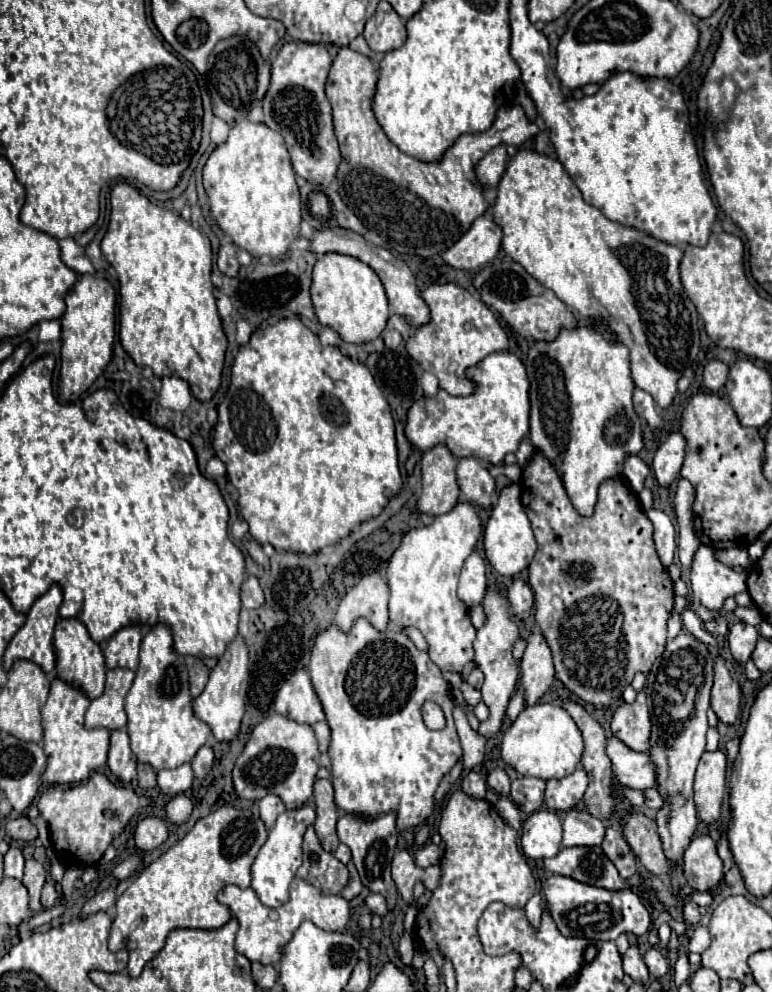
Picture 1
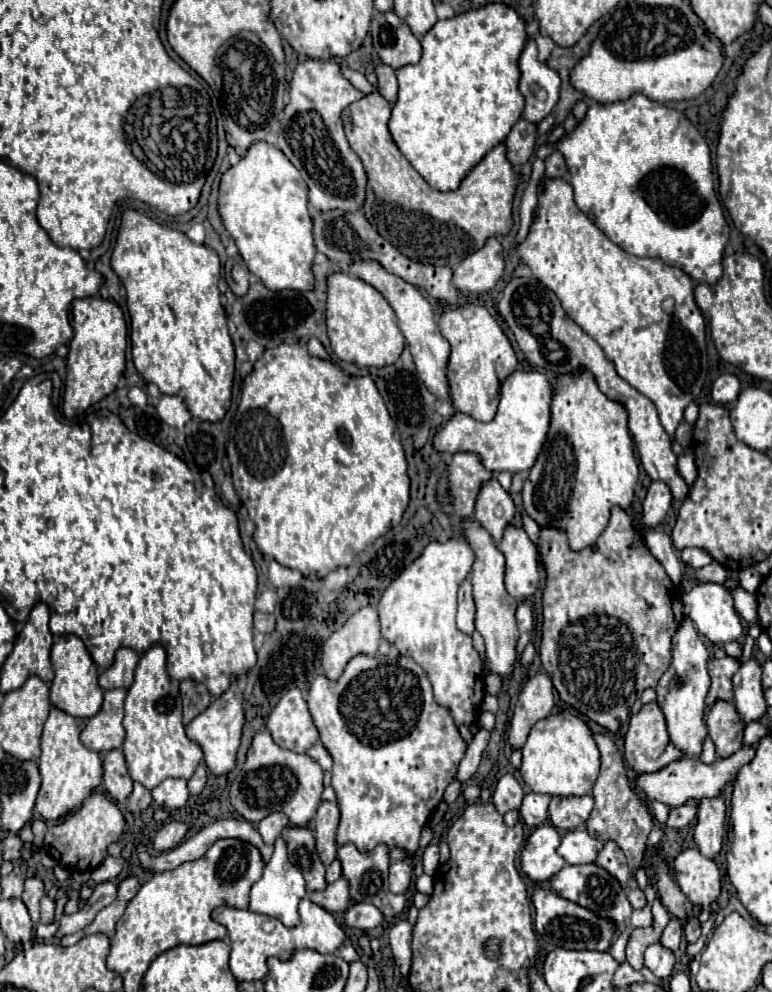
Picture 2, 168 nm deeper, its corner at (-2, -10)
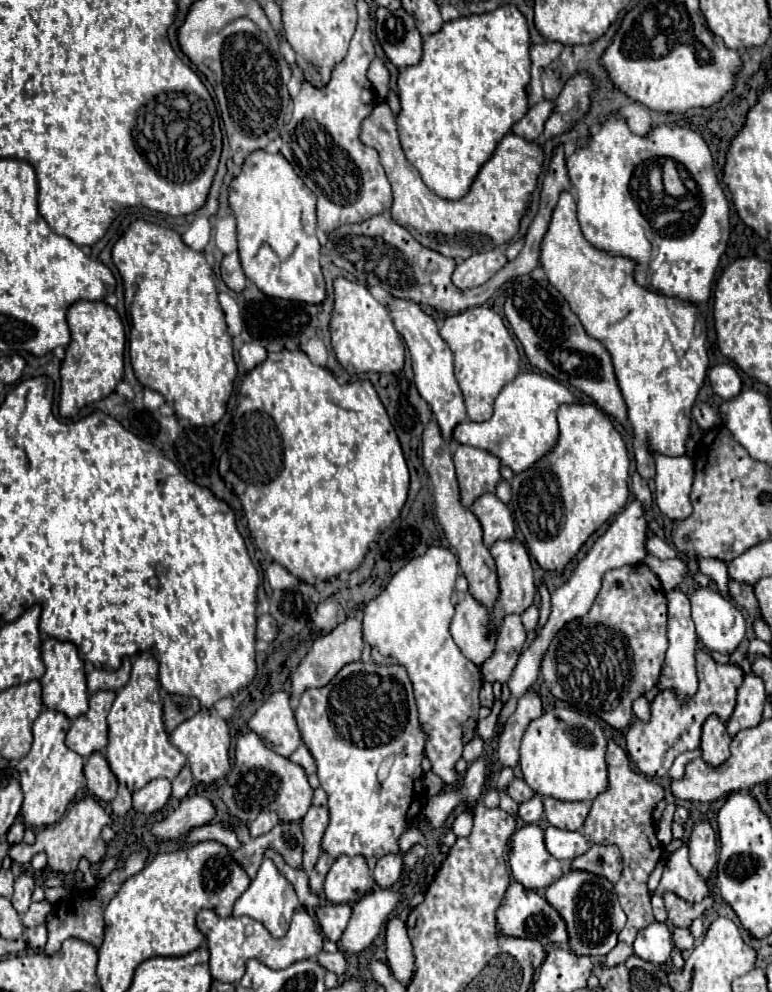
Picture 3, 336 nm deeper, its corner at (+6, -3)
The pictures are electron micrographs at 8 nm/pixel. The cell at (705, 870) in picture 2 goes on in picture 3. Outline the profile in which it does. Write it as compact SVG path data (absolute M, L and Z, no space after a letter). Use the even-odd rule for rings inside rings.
M681 845L667 861L663 869L663 877L657 893L665 891L677 893L681 899L689 903L699 903L709 895L709 883L699 875L699 871L689 863L687 845Z

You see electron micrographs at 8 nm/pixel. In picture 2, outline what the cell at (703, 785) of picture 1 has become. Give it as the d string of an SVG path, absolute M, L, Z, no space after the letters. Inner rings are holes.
M721 796L705 798L699 804L697 826L693 832L693 840L703 856L711 860L723 848L723 834L725 834L725 802Z

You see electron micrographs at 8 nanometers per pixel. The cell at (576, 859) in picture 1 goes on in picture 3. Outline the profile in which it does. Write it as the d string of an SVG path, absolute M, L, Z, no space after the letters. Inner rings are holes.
M567 869L559 879L555 879L547 887L545 897L561 913L561 917L565 917L569 925L569 943L573 953L577 955L589 953L591 957L599 959L617 945L617 935L623 929L627 915L619 905L619 899L611 881L607 881L605 877L593 875L589 871Z

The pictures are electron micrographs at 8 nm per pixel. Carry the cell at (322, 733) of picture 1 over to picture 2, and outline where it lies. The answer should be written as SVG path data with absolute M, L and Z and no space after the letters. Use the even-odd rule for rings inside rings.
M317 742L313 748L309 748L309 750L307 750L307 756L311 756L323 770L331 770L331 766L333 766L331 756L329 756L329 752L323 748L321 742Z

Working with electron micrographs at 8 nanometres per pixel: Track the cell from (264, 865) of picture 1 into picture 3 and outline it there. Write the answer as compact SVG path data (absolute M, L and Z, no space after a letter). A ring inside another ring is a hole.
M263 861L257 877L249 883L247 891L237 899L235 903L235 909L233 909L233 915L247 915L247 917L253 917L257 921L261 921L269 933L273 937L283 937L289 929L289 923L291 923L291 915L293 911L299 907L299 901L297 901L297 895L295 895L295 889L293 885L279 873L279 869L275 867L273 861Z

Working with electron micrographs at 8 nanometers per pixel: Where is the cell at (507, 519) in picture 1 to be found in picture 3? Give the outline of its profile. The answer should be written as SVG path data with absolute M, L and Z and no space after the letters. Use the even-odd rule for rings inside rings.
M501 539L491 545L491 555L497 563L501 595L493 617L499 623L509 613L523 613L535 597L533 569L527 547L517 539Z

